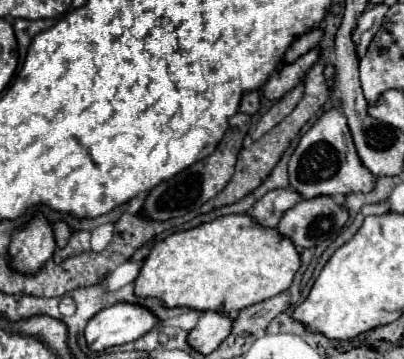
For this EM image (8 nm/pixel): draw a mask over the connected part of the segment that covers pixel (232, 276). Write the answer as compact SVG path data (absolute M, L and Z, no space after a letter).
M248 213L224 215L210 223L202 223L194 229L172 233L164 241L156 243L136 279L136 295L160 297L168 307L178 305L196 311L216 309L222 313L234 313L286 291L292 285L292 279L300 269L300 263L302 261L296 245L290 245L286 237L278 237L278 229L266 229L258 225L258 221L254 221L254 217L250 217Z

